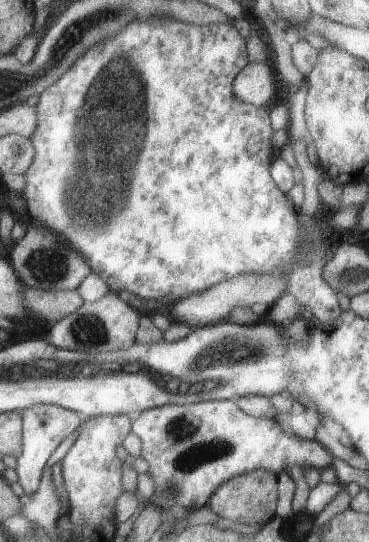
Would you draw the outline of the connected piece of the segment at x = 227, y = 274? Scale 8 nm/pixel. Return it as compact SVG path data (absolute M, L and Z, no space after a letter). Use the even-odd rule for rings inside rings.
M148 17L148 19L134 19L134 21L130 21L128 25L124 25L116 35L112 35L112 37L108 37L108 39L104 39L104 41L100 41L100 43L96 43L96 45L92 45L92 47L88 47L78 59L76 59L76 63L56 81L56 83L52 83L42 95L39 97L39 102L36 106L36 115L38 115L36 119L36 129L34 129L30 141L32 141L32 145L34 145L34 161L30 163L30 167L26 169L26 173L24 173L24 177L26 177L26 187L24 187L24 191L20 193L20 197L22 195L25 201L25 209L26 215L30 213L30 217L34 219L34 221L38 221L38 225L47 227L52 231L52 233L56 233L56 235L60 235L60 237L64 237L66 241L70 244L72 249L76 249L76 253L78 255L82 255L88 260L88 265L90 265L90 269L96 274L102 277L108 285L110 285L110 289L112 291L130 291L131 293L136 293L136 295L140 295L140 297L144 297L146 299L162 299L162 297L170 297L175 300L184 299L184 297L188 297L189 295L195 293L202 293L202 291L215 286L216 284L226 281L228 279L232 279L232 277L236 277L236 275L240 275L240 273L266 273L266 275L270 275L270 273L274 273L276 269L280 271L280 273L284 273L284 277L286 277L286 291L284 294L292 293L294 297L296 297L296 303L301 307L308 307L310 311L312 311L312 315L319 319L322 323L323 327L331 326L338 317L340 317L340 313L342 313L342 307L340 307L340 303L338 302L337 292L326 283L326 279L324 279L324 264L331 256L331 253L328 251L327 245L324 245L322 241L318 241L318 239L314 239L312 243L316 243L314 245L314 249L304 257L304 259L312 259L308 265L302 265L300 261L294 261L296 259L296 255L298 255L298 241L300 241L300 221L298 221L298 213L296 213L297 209L292 205L292 201L288 201L286 199L286 194L282 193L276 183L271 176L271 165L270 159L274 158L274 145L271 143L271 137L274 134L274 129L272 129L271 119L269 116L269 111L262 110L261 107L253 106L244 101L240 101L236 95L234 95L232 82L234 78L242 68L248 65L248 51L246 50L246 40L242 38L240 33L236 30L234 25L231 24L215 24L208 26L200 26L196 27L196 25L190 25L190 23L180 23L180 21L176 21L176 19L168 19L168 17ZM86 207L88 207L88 211L90 213L94 213L94 215L100 215L104 209L112 209L110 213L108 213L108 217L102 217L102 221L100 221L100 227L102 229L90 229L90 221L76 221L74 217L78 217L78 213L80 213L80 209L84 209L86 211Z

